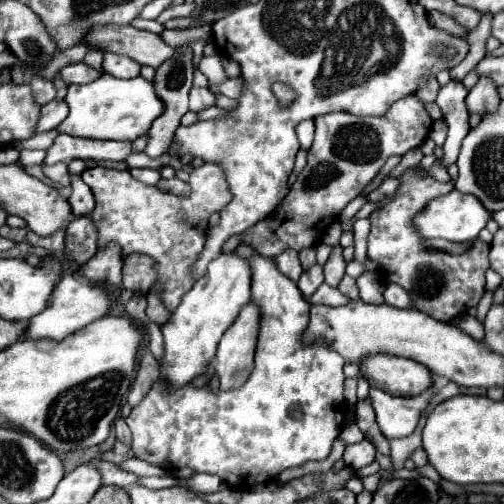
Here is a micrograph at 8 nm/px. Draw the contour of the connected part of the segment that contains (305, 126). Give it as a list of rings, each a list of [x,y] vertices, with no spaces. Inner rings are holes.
[[[311,119],[299,123],[299,127],[297,127],[297,137],[299,137],[301,149],[307,151],[307,149],[311,147],[311,143],[313,143],[313,131],[315,131],[315,125],[313,125]]]

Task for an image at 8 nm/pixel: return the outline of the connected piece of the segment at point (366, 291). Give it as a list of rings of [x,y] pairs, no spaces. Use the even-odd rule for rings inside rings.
[[[377,271],[365,273],[357,279],[359,291],[361,291],[361,299],[365,303],[383,303],[383,289],[385,289],[385,281],[381,279],[381,275]]]

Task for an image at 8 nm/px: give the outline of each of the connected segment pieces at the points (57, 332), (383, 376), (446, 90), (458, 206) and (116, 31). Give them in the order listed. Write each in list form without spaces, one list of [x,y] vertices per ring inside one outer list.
[[[65,275],[57,283],[57,287],[53,291],[51,305],[43,313],[39,313],[33,319],[29,319],[29,327],[27,327],[23,337],[27,337],[27,339],[29,337],[31,339],[47,337],[47,339],[59,339],[61,341],[67,335],[71,335],[73,331],[79,331],[85,325],[105,317],[109,313],[111,305],[113,305],[113,295],[109,293],[109,289],[105,289],[105,285],[93,285],[93,283],[81,281],[81,279],[73,277],[73,275]]]
[[[371,355],[371,359],[363,359],[361,363],[361,373],[363,377],[369,381],[371,387],[375,389],[383,389],[391,395],[419,395],[423,391],[427,391],[433,385],[433,375],[431,371],[411,359],[403,359],[403,357],[389,357],[389,355]]]
[[[449,81],[445,87],[439,89],[439,97],[437,97],[437,105],[443,111],[443,117],[449,125],[449,133],[447,133],[446,141],[443,145],[443,157],[441,157],[441,165],[449,167],[451,163],[457,161],[459,149],[461,149],[461,141],[465,139],[465,135],[469,133],[469,111],[465,105],[465,97],[467,97],[467,89],[461,83]]]
[[[453,189],[451,193],[429,201],[429,205],[415,217],[415,227],[423,239],[441,237],[447,241],[461,243],[461,241],[477,239],[479,231],[487,225],[489,219],[491,219],[491,213],[483,207],[483,203],[479,203],[479,199],[475,195],[465,195],[465,193]]]
[[[131,25],[127,27],[97,27],[87,35],[85,43],[99,45],[105,51],[115,51],[121,55],[129,55],[133,61],[141,65],[149,65],[157,69],[161,63],[165,63],[171,57],[177,57],[181,53],[179,47],[167,45],[161,35],[135,29]]]

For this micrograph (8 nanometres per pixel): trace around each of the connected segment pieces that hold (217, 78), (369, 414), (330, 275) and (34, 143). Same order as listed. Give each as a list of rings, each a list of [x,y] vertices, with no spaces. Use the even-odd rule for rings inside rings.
[[[213,55],[213,57],[203,57],[197,69],[209,79],[209,89],[211,89],[215,95],[221,95],[219,83],[223,83],[223,81],[227,79],[227,75],[225,75],[225,71],[223,71],[223,65],[221,65],[221,59],[219,59],[217,55]]]
[[[363,399],[357,401],[355,405],[355,423],[357,427],[363,431],[365,439],[371,441],[377,449],[377,461],[383,469],[393,469],[391,465],[391,457],[389,457],[389,441],[385,439],[385,435],[379,431],[379,425],[375,421],[375,411],[371,407],[371,399]]]
[[[335,245],[331,249],[331,255],[329,255],[325,267],[323,267],[325,269],[325,283],[331,287],[337,287],[345,275],[345,259],[343,259],[341,251],[343,251],[343,247]]]
[[[49,131],[49,133],[41,133],[41,135],[33,135],[29,141],[23,143],[23,149],[49,149],[51,143],[55,141],[57,131]]]

